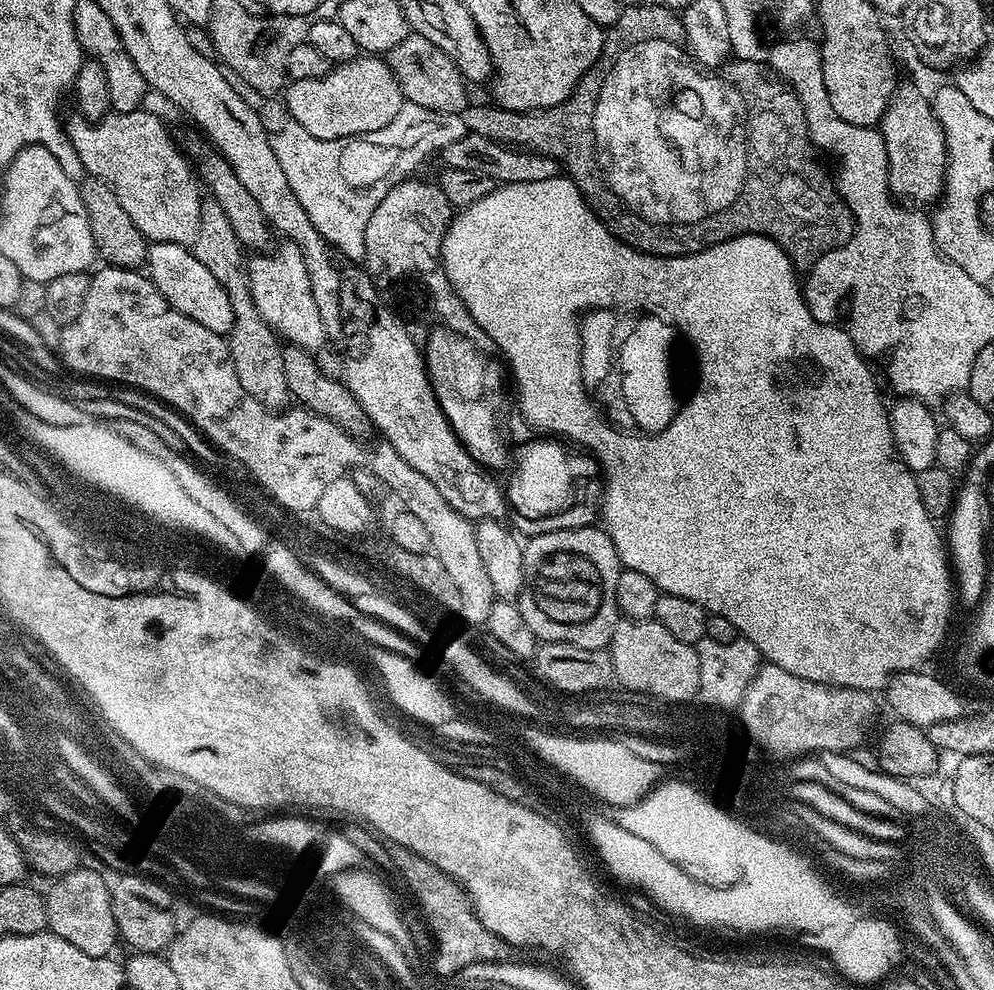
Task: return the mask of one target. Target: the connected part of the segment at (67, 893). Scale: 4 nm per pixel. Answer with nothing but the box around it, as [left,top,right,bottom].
[46,866,118,955]

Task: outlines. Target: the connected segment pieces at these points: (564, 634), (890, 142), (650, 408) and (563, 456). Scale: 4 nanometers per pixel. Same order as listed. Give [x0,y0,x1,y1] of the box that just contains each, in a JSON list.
[[518,526,622,651],[878,83,948,206],[620,314,678,434],[505,438,578,524]]

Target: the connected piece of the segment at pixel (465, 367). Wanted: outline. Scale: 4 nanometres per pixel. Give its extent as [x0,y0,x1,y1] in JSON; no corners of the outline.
[422,326,508,470]

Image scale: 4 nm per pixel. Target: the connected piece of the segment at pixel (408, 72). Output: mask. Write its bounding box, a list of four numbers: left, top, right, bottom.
[386,34,470,114]

